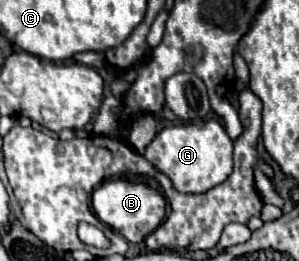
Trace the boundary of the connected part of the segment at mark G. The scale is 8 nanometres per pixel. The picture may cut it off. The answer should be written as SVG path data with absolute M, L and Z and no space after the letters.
M209 120L203 126L165 126L149 144L145 158L173 182L173 188L177 192L203 194L221 184L231 174L233 140L227 136L225 128L217 120Z

